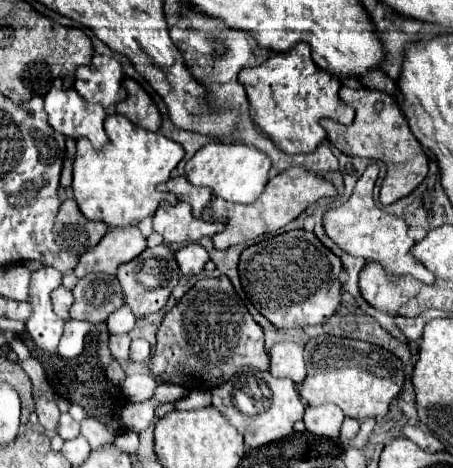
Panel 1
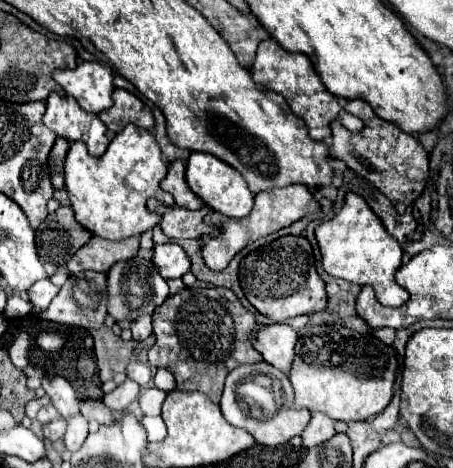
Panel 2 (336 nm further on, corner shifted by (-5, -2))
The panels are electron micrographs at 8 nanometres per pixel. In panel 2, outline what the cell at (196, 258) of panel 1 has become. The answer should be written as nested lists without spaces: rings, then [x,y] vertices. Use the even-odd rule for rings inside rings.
[[[175,242],[155,246],[153,262],[157,264],[161,276],[165,276],[167,280],[181,278],[183,274],[187,274],[191,270],[191,260],[189,260],[187,252]]]

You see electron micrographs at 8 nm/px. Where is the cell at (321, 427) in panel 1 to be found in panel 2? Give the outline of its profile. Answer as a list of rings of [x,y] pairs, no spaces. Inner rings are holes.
[[[315,412],[311,416],[311,422],[307,424],[307,428],[303,430],[303,446],[305,448],[313,448],[313,446],[319,446],[321,442],[327,442],[329,438],[333,438],[337,432],[335,432],[335,420],[321,414],[321,412]]]

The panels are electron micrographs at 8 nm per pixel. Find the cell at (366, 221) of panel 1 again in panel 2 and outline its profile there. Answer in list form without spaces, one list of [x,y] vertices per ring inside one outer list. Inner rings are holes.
[[[349,192],[341,212],[335,218],[319,224],[315,228],[315,236],[323,254],[323,268],[331,276],[349,280],[359,286],[371,284],[379,302],[385,306],[397,308],[409,300],[409,292],[395,282],[395,272],[401,266],[403,250],[359,194]]]

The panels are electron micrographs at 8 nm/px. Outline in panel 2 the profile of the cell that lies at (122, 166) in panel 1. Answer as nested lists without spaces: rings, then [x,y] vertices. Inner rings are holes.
[[[127,124],[99,158],[87,152],[85,142],[73,142],[65,158],[65,188],[69,192],[75,220],[95,236],[107,240],[129,238],[151,230],[161,222],[159,214],[151,214],[147,210],[147,200],[157,198],[167,206],[175,204],[173,196],[159,188],[165,174],[167,162],[155,136],[135,124]]]

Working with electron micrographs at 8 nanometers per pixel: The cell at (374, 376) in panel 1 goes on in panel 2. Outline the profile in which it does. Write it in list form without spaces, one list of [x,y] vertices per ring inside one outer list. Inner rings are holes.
[[[305,326],[295,348],[295,362],[289,372],[289,380],[295,390],[295,408],[307,408],[311,412],[325,412],[333,420],[357,422],[367,420],[387,408],[393,398],[393,384],[397,376],[395,348],[383,344],[373,334],[359,334],[345,326]]]

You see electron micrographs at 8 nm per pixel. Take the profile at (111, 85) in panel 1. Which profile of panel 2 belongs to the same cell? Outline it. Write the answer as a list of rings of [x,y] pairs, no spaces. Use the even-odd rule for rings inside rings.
[[[79,62],[77,68],[61,68],[53,72],[53,80],[79,102],[87,112],[99,114],[113,106],[113,70],[101,62]]]

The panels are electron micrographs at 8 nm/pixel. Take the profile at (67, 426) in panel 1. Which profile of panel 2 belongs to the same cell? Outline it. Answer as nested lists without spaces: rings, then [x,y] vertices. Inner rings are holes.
[[[59,418],[59,420],[55,420],[55,422],[49,422],[49,424],[45,424],[43,426],[43,434],[45,434],[45,438],[49,438],[49,440],[63,440],[65,438],[65,430],[67,430],[67,422],[63,420],[63,418]]]

